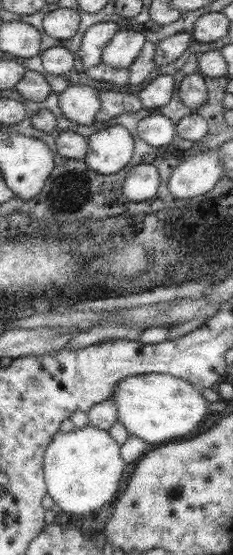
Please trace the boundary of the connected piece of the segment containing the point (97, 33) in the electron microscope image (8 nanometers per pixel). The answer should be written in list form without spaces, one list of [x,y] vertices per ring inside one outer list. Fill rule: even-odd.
[[[114,22],[97,23],[86,30],[80,43],[78,56],[83,62],[85,70],[102,64],[103,49],[107,47],[119,31],[119,26]]]

